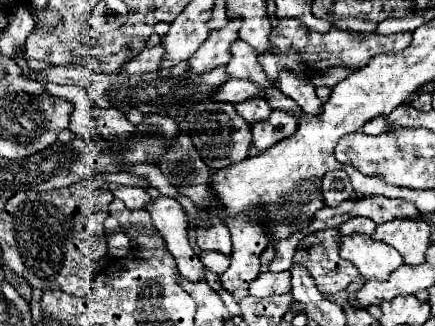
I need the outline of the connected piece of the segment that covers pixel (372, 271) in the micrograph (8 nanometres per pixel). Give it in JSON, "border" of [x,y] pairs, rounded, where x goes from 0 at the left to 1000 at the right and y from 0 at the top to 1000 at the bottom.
{"border":[[[841,718],[786,724],[782,785],[809,804],[837,853],[887,859],[924,810],[924,785],[901,755]]]}

